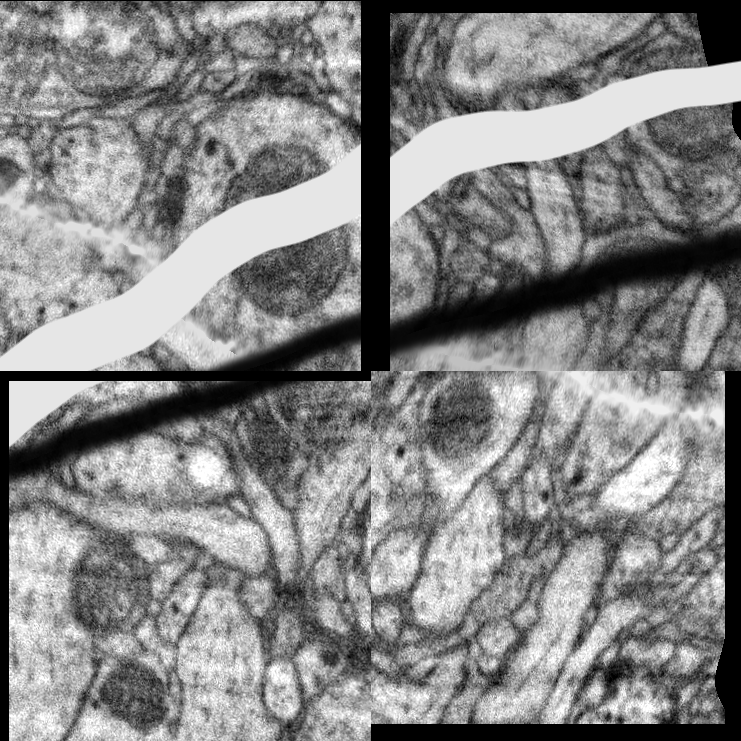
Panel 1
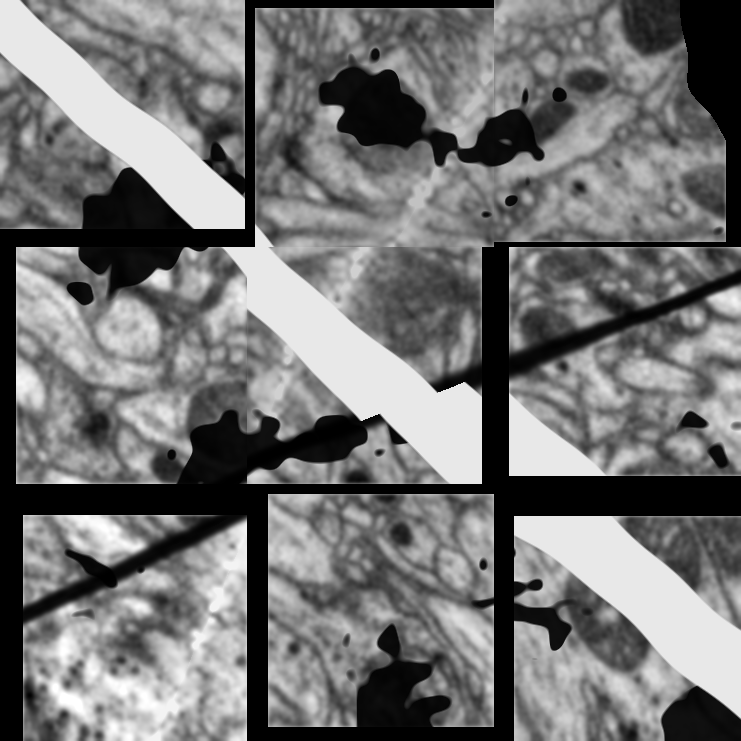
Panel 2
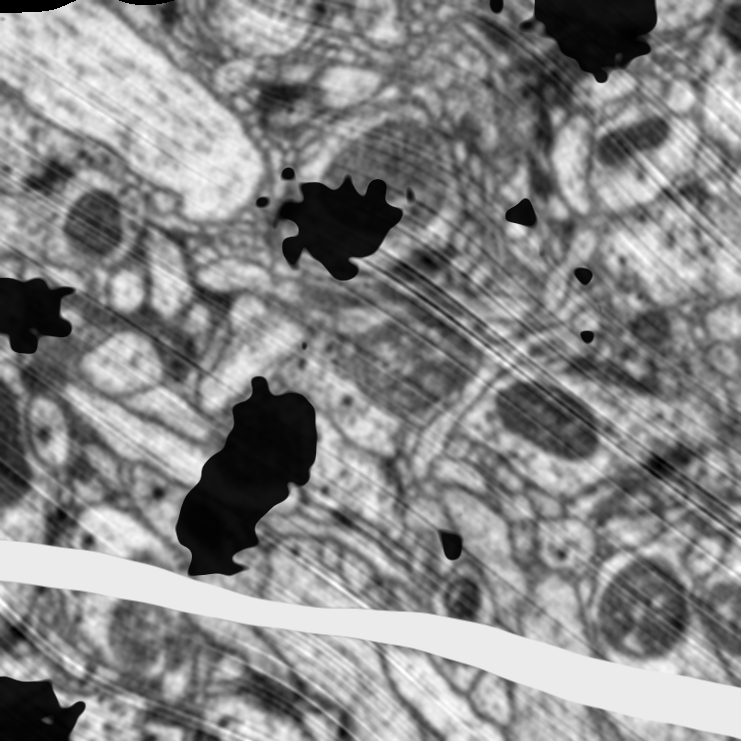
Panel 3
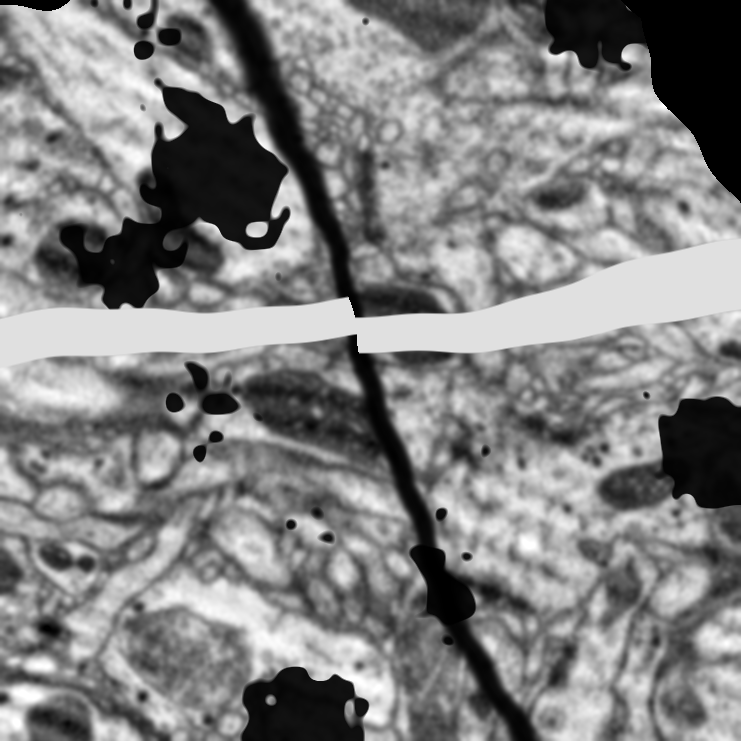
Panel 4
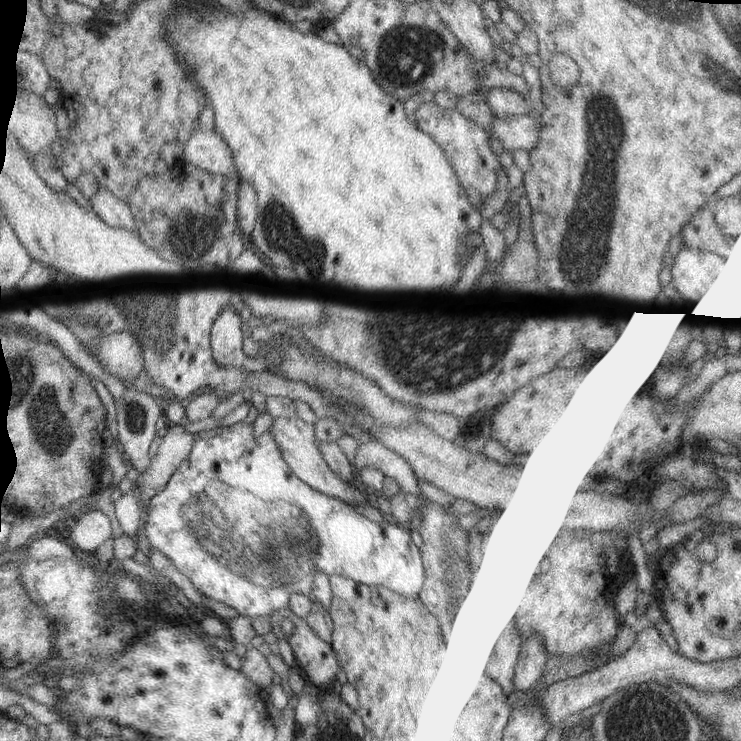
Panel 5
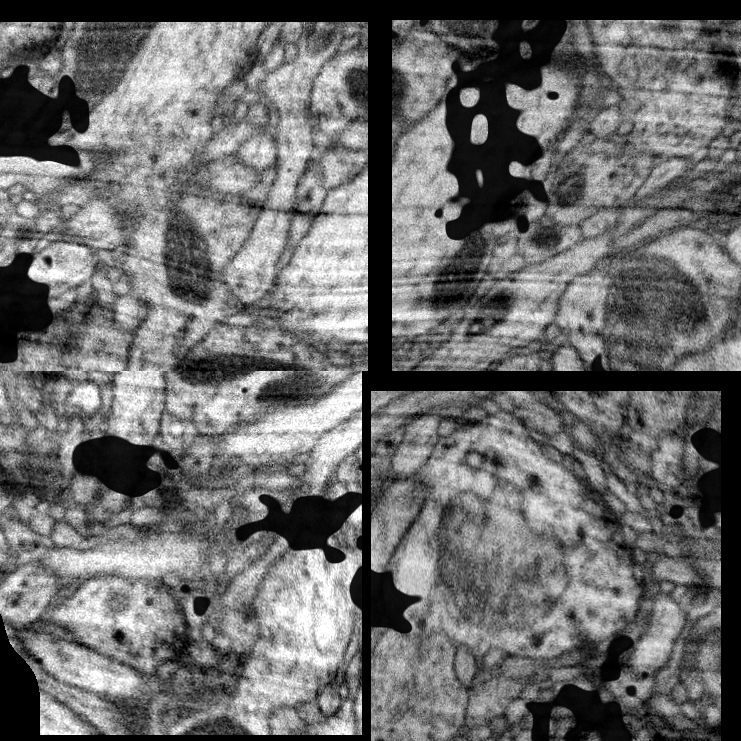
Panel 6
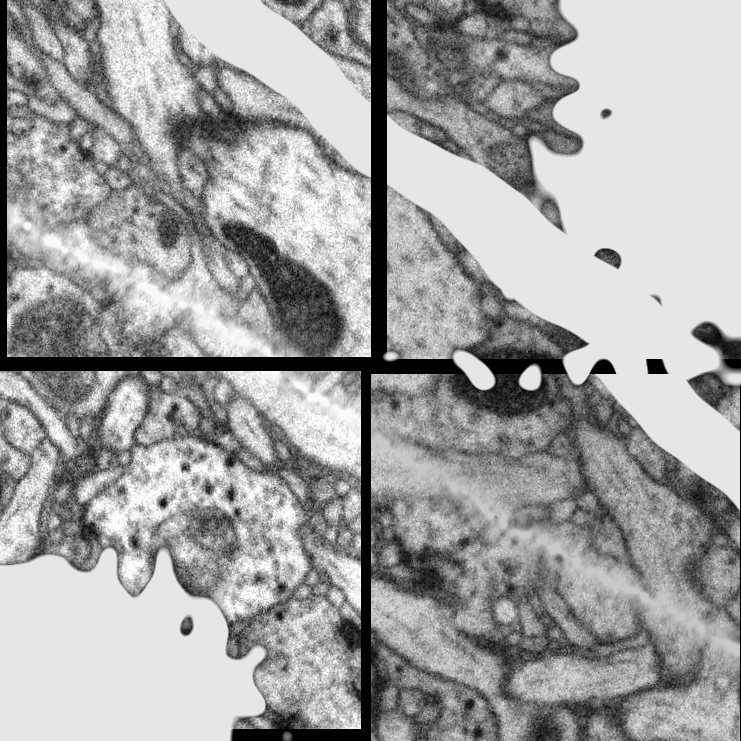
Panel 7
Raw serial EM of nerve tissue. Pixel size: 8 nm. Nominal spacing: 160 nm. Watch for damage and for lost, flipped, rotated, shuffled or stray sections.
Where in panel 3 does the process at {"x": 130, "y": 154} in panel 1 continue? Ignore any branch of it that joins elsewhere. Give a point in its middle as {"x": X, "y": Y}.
{"x": 570, "y": 155}

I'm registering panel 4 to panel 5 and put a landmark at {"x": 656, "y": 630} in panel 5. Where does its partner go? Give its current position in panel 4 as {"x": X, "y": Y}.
{"x": 544, "y": 725}

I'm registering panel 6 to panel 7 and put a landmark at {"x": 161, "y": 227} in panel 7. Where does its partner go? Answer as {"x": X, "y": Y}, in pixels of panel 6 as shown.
{"x": 568, "y": 191}

